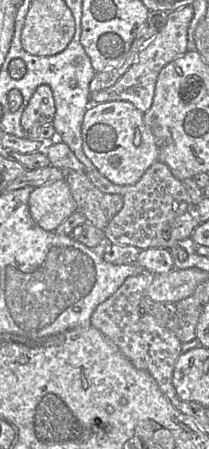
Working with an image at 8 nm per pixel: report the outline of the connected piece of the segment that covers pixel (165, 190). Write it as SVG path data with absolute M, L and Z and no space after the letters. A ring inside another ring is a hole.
M156 161L133 185L117 185L103 176L96 168L87 172L91 182L102 192L123 198L123 208L104 229L106 238L114 245L129 245L140 250L147 248L171 249L178 241L171 235L173 222L193 210L192 200L184 183L177 179L169 167Z

